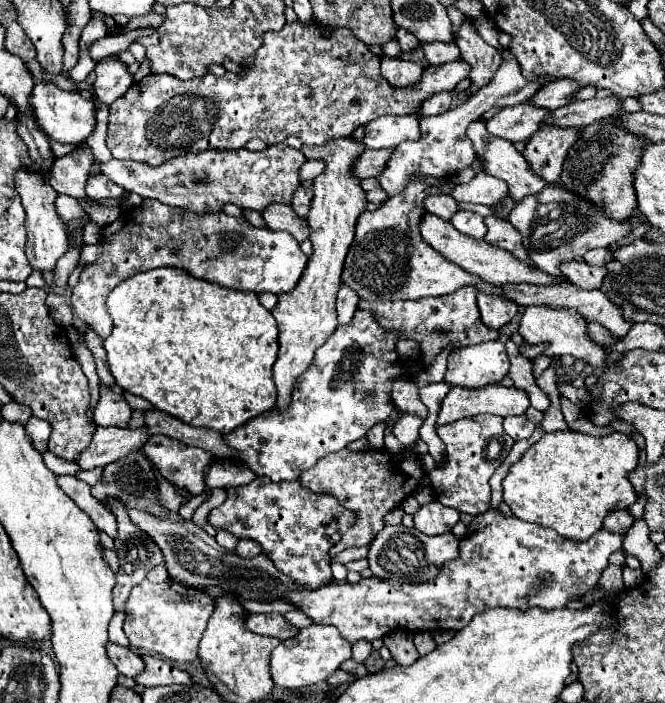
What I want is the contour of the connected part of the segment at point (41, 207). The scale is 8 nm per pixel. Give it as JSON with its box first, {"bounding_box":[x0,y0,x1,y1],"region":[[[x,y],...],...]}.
{"bounding_box":[16,169,68,271],"region":[[[20,169],[16,173],[16,189],[22,197],[22,205],[26,209],[26,231],[28,231],[28,243],[26,243],[26,257],[30,261],[30,265],[34,269],[40,271],[52,271],[56,261],[68,251],[68,239],[66,239],[66,231],[64,225],[60,221],[60,217],[54,211],[54,199],[56,199],[56,191],[52,189],[52,185],[44,179],[44,175],[40,175],[38,171],[28,171],[28,169]]]}

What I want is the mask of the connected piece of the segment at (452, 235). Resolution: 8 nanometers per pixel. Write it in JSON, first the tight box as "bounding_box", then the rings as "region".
{"bounding_box":[420,213,568,287],"region":[[[432,213],[424,215],[422,223],[420,223],[420,233],[422,233],[422,239],[426,243],[430,243],[442,257],[446,257],[448,261],[456,263],[458,267],[462,267],[464,271],[470,271],[478,277],[482,277],[484,281],[488,283],[494,283],[498,287],[502,285],[508,285],[508,283],[528,283],[528,285],[560,285],[562,281],[568,281],[564,275],[560,277],[554,277],[554,275],[548,275],[524,261],[516,261],[514,255],[508,255],[508,251],[496,247],[496,245],[490,245],[486,241],[478,241],[478,239],[472,239],[460,231],[456,231],[452,227],[450,221],[444,221]]]}

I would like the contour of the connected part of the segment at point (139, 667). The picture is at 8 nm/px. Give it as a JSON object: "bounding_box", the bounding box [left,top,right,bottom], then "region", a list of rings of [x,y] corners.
{"bounding_box":[108,643,144,677],"region":[[[108,643],[108,657],[112,659],[112,663],[120,671],[120,675],[136,677],[136,675],[140,675],[140,671],[144,671],[144,661],[142,661],[140,653],[134,653],[132,649]]]}

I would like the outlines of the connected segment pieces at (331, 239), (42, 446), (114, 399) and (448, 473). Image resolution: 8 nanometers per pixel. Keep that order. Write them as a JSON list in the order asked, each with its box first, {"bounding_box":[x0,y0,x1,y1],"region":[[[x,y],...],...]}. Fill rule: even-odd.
[{"bounding_box":[272,137,366,411],"region":[[[352,137],[330,139],[326,145],[302,145],[300,149],[306,159],[320,159],[326,163],[324,171],[314,179],[314,199],[308,213],[308,225],[312,229],[310,241],[314,247],[312,257],[304,269],[302,279],[296,289],[290,293],[282,293],[278,297],[276,307],[272,309],[274,319],[278,321],[278,359],[274,363],[274,383],[278,389],[278,399],[274,409],[284,411],[288,399],[292,397],[292,387],[300,373],[304,373],[314,359],[314,353],[326,339],[336,331],[336,293],[340,287],[340,275],[344,267],[344,257],[354,241],[354,223],[358,215],[366,207],[366,191],[362,189],[362,181],[354,175],[352,167],[356,159],[366,151],[362,141]]]},{"bounding_box":[24,417,50,453],"region":[[[32,417],[32,419],[26,423],[24,429],[26,429],[28,437],[32,439],[32,445],[36,445],[36,451],[44,453],[44,451],[46,451],[48,437],[50,437],[50,423],[44,421],[44,419]]]},{"bounding_box":[94,389,132,427],"region":[[[100,389],[100,401],[94,409],[94,423],[102,427],[126,427],[132,417],[132,409],[122,395],[110,389]]]},{"bounding_box":[430,415,514,515],"region":[[[474,415],[458,419],[450,425],[436,427],[438,437],[444,441],[448,451],[448,465],[430,471],[430,481],[436,491],[436,499],[460,513],[480,515],[490,509],[490,477],[508,457],[514,439],[502,429],[502,417],[496,415]]]}]

